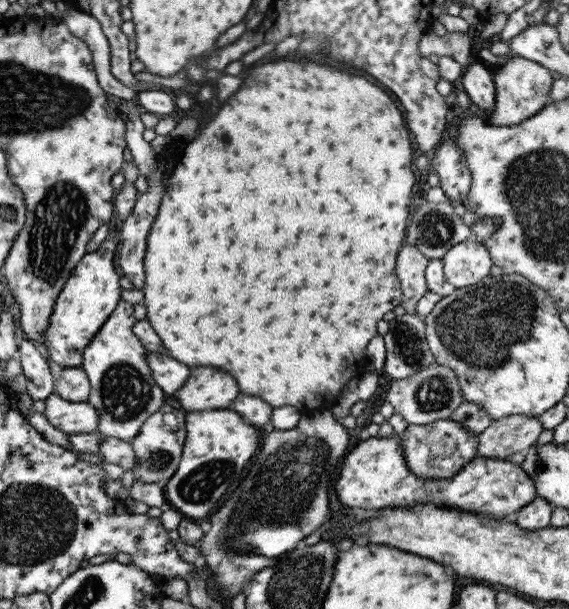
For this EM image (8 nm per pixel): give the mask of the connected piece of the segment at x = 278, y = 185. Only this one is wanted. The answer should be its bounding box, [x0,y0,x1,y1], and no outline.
[142,58,418,410]

